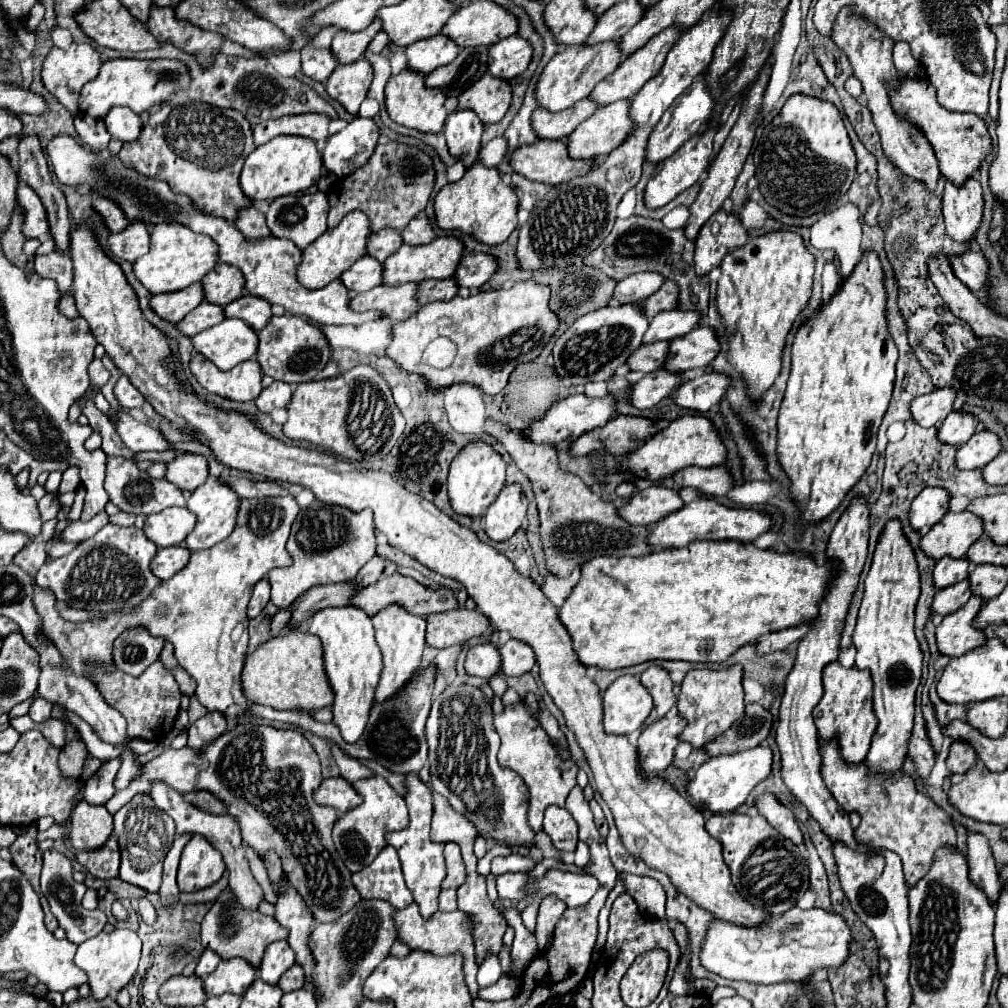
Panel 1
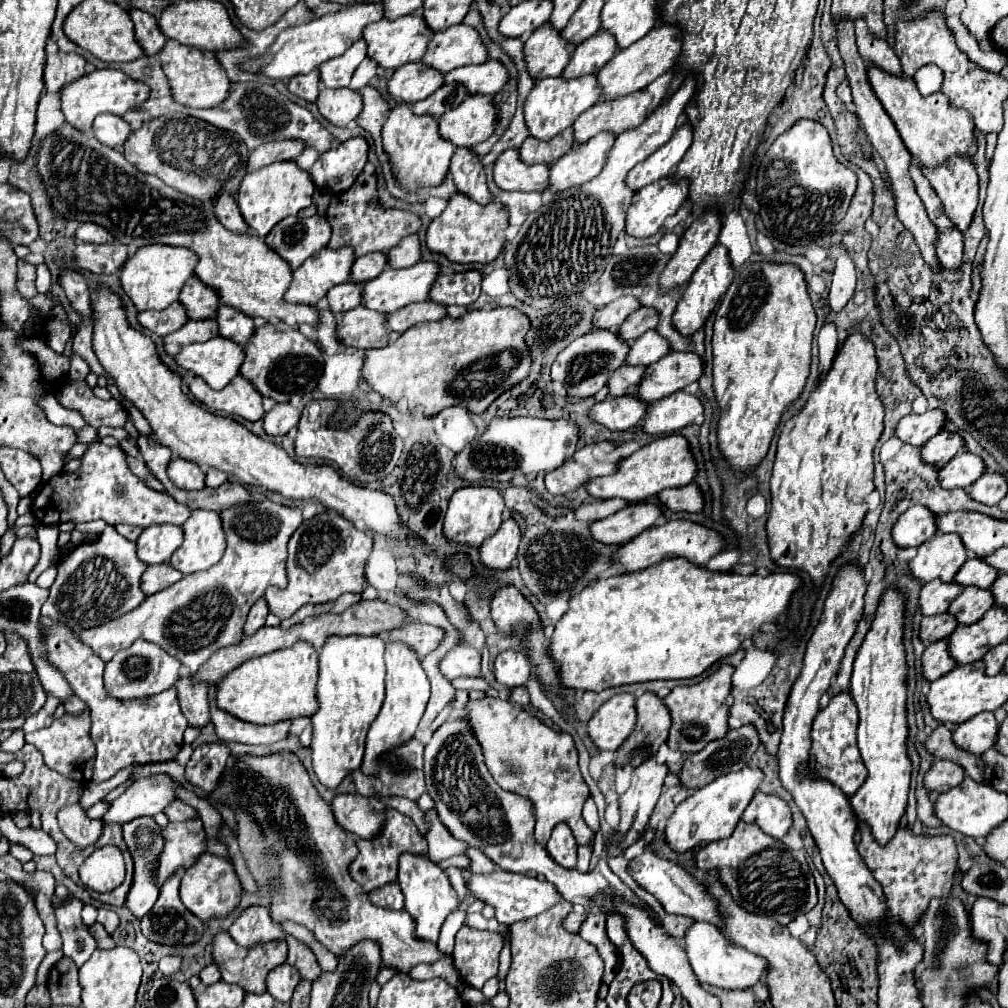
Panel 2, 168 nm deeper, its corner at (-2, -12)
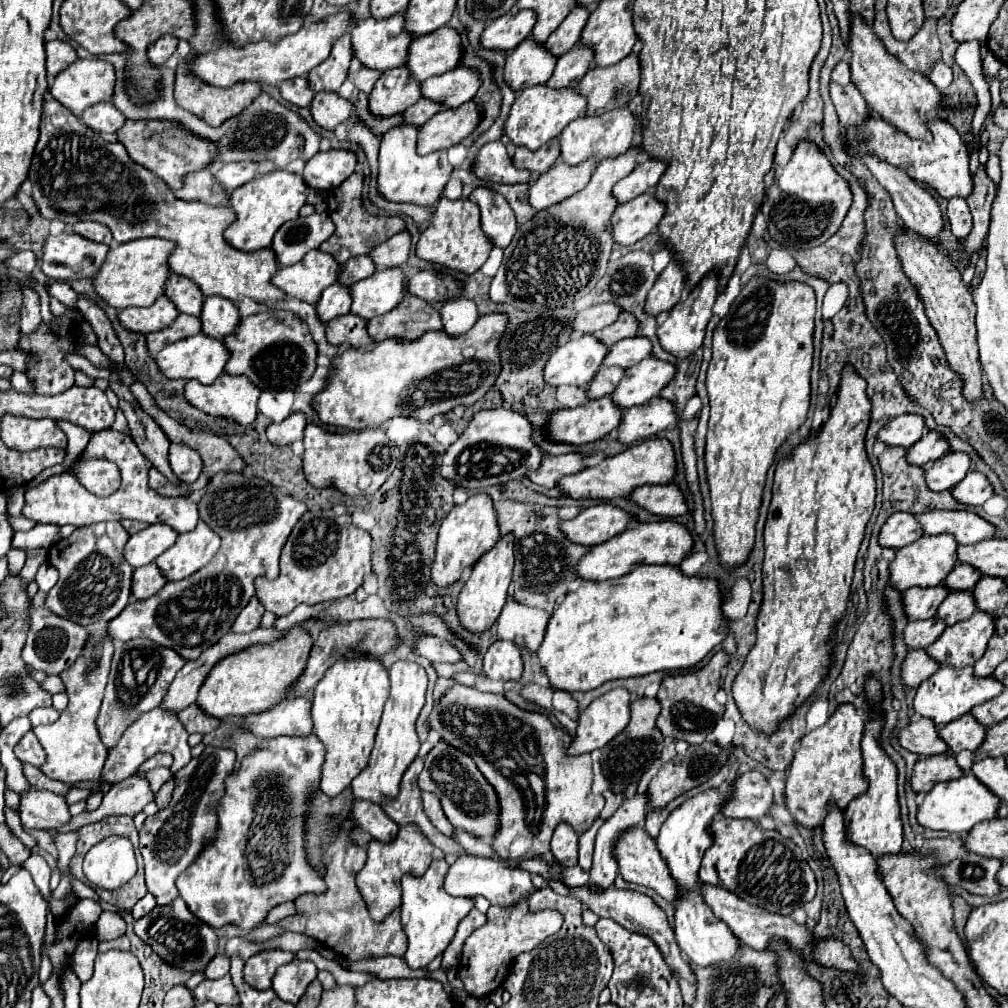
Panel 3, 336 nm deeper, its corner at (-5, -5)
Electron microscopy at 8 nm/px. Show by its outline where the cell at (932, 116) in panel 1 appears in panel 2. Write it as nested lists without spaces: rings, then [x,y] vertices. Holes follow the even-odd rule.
[[[871,66],[869,82],[875,96],[881,100],[885,112],[899,130],[901,140],[917,162],[925,164],[927,168],[937,168],[937,164],[945,164],[945,160],[951,156],[975,156],[977,138],[971,116],[967,112],[951,108],[949,100],[941,92],[923,96],[917,90],[913,78],[889,76],[877,66]]]

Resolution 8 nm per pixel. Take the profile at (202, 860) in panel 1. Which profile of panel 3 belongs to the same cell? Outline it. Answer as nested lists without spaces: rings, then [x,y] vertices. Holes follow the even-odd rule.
[[[316,735],[306,739],[280,737],[280,739],[264,739],[260,745],[242,759],[240,767],[226,777],[226,793],[216,805],[218,829],[210,845],[206,845],[200,855],[192,861],[192,865],[176,879],[176,887],[184,903],[200,921],[210,925],[212,929],[220,929],[228,923],[240,929],[254,929],[266,917],[268,911],[280,903],[294,901],[304,893],[324,893],[326,885],[322,875],[310,865],[304,835],[306,835],[306,815],[310,809],[310,801],[320,785],[320,769],[324,763],[324,745]],[[254,879],[268,881],[268,885],[256,885]]]

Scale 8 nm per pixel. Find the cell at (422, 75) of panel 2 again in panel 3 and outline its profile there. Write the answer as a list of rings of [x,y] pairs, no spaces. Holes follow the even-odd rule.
[[[396,67],[384,71],[382,77],[376,81],[370,93],[368,109],[376,117],[392,117],[404,113],[404,109],[414,105],[418,99],[420,83],[412,81],[404,67]]]

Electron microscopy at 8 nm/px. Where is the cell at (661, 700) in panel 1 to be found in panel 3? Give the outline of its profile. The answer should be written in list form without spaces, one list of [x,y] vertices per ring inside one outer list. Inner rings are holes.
[[[636,699],[630,705],[630,723],[626,729],[616,735],[604,749],[600,757],[600,765],[608,781],[612,783],[614,793],[624,793],[630,785],[636,785],[640,777],[650,769],[650,765],[660,757],[662,751],[662,733],[656,729],[656,717],[660,713],[660,703],[656,699]]]

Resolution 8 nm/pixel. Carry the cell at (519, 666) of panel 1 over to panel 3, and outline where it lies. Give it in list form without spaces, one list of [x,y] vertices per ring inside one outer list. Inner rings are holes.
[[[494,641],[484,655],[484,673],[496,681],[516,681],[522,675],[520,649],[512,641]]]

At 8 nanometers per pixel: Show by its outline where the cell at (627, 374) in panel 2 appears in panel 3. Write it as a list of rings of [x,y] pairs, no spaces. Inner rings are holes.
[[[600,367],[586,389],[588,399],[600,399],[600,397],[606,397],[608,393],[612,393],[612,389],[616,387],[616,381],[620,381],[622,375],[624,375],[624,369]]]

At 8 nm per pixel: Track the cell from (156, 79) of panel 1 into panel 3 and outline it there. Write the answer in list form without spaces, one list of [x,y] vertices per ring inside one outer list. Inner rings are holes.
[[[76,59],[54,77],[50,93],[66,109],[72,109],[76,117],[80,117],[88,105],[102,101],[110,103],[112,89],[112,65],[100,59]]]

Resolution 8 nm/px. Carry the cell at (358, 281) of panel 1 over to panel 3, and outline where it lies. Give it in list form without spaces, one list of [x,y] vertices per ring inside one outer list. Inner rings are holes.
[[[334,283],[322,291],[320,301],[316,303],[316,315],[320,321],[328,323],[334,317],[350,313],[350,303],[352,299],[348,297],[348,289],[344,285]]]

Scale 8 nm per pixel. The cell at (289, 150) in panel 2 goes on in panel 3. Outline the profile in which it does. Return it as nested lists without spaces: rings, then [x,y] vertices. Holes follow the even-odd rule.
[[[228,163],[222,165],[214,171],[214,179],[218,185],[224,187],[226,193],[232,193],[234,189],[242,187],[244,183],[248,183],[254,173],[256,173],[258,165],[248,165],[248,163]]]

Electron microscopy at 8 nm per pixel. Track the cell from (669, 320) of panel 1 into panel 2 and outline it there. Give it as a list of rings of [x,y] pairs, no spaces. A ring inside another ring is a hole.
[[[649,330],[633,342],[633,348],[629,350],[627,364],[649,366],[649,364],[661,360],[661,356],[665,356],[669,352],[671,352],[669,340],[665,340],[657,330]]]

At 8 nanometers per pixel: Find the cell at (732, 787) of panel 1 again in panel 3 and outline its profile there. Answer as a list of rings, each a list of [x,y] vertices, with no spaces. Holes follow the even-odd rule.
[[[708,789],[692,799],[688,799],[684,805],[680,805],[676,811],[672,811],[666,819],[666,823],[660,829],[660,835],[656,839],[658,851],[664,857],[672,879],[678,883],[678,901],[674,903],[674,935],[676,943],[682,951],[682,955],[696,963],[696,965],[712,965],[716,961],[730,961],[738,951],[738,939],[728,929],[728,925],[714,917],[712,909],[702,899],[698,869],[704,851],[708,845],[712,845],[712,837],[708,833],[708,825],[712,823],[714,815],[720,813],[720,805],[724,805],[728,793],[722,793],[720,789]]]

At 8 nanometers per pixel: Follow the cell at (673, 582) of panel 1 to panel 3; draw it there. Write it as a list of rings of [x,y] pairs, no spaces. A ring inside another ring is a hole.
[[[640,565],[612,581],[582,581],[578,591],[568,593],[550,615],[544,641],[536,655],[552,689],[568,693],[590,691],[612,679],[648,675],[652,671],[688,669],[702,661],[712,647],[728,635],[722,615],[722,595],[716,579],[686,577],[672,565]]]

